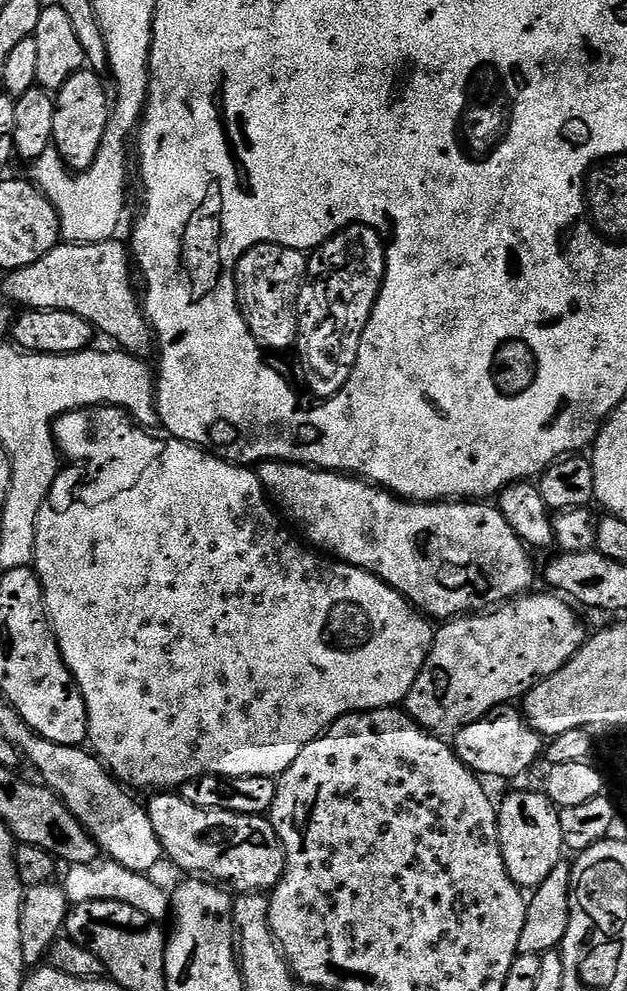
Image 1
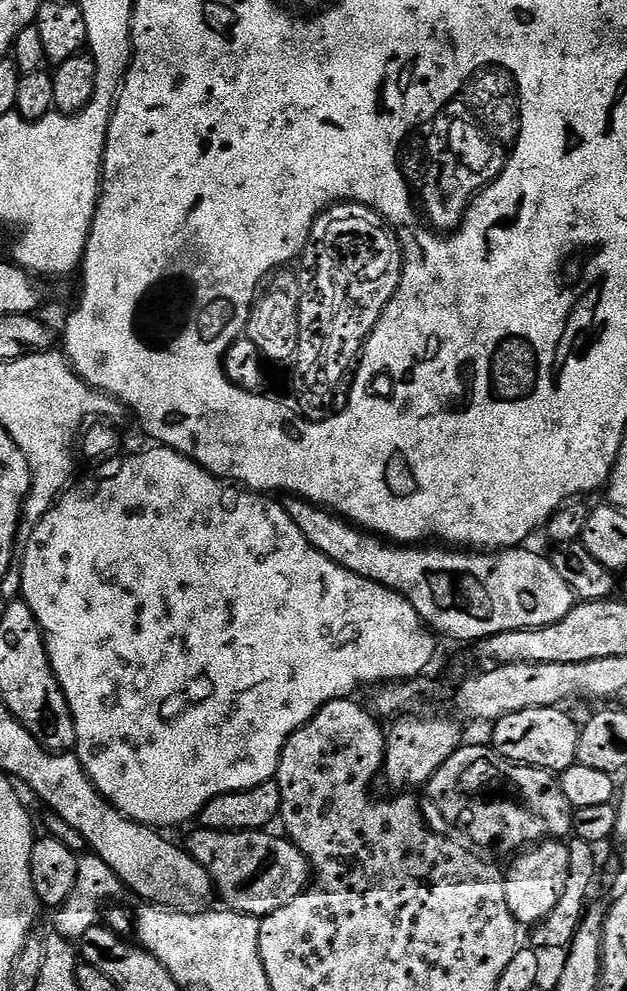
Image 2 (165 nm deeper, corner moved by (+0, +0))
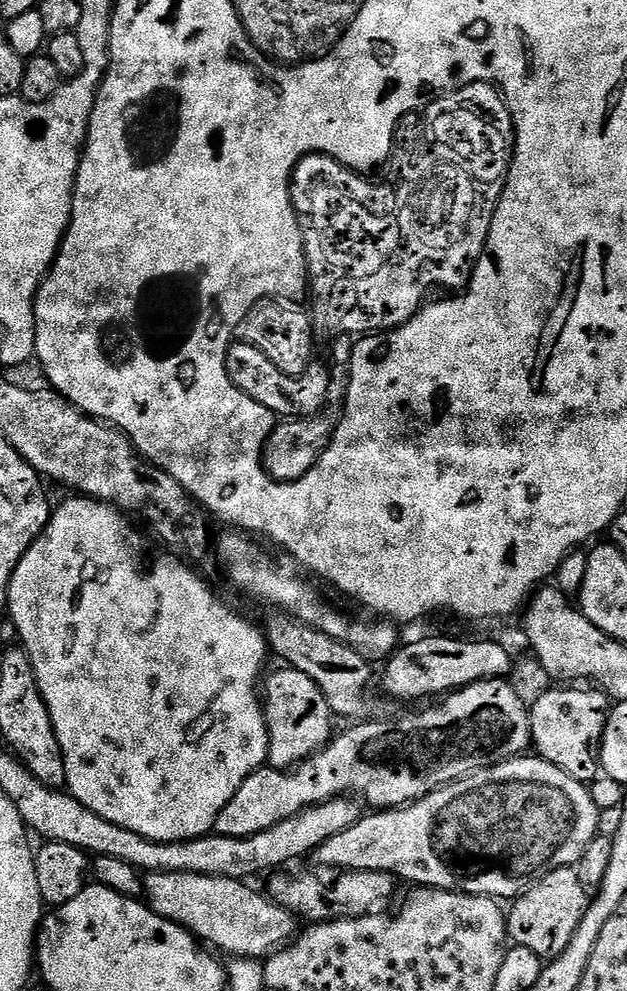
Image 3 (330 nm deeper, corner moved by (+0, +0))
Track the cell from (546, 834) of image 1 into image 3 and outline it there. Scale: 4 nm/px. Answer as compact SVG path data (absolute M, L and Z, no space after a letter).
M575 867L553 868L541 875L531 886L515 897L516 904L507 913L508 938L515 946L526 946L542 958L562 954L578 930L578 922L590 903L590 894L578 882Z

